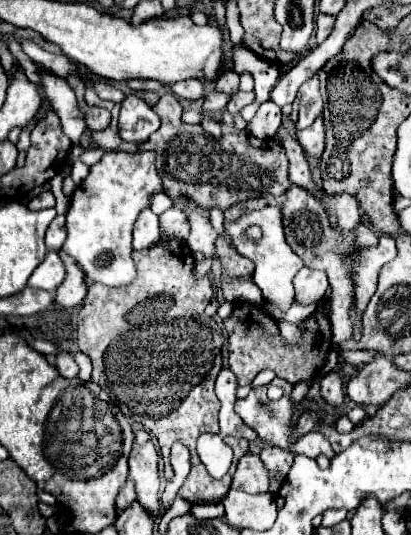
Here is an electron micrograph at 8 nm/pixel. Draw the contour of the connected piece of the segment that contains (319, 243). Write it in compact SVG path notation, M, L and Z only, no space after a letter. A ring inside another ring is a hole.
M291 185L285 195L283 195L283 203L281 203L281 213L283 213L283 227L285 227L285 239L289 243L289 247L301 257L303 265L309 269L319 269L327 273L329 285L331 285L331 305L333 305L333 315L331 315L331 333L333 333L333 341L341 343L345 339L353 337L353 319L351 319L351 307L353 307L353 281L351 281L351 269L349 269L349 261L347 261L347 253L359 245L365 247L375 247L379 243L377 235L367 227L367 225L359 225L353 233L335 233L329 227L327 221L327 213L321 207L321 203L307 193L307 189L301 189L297 185Z

